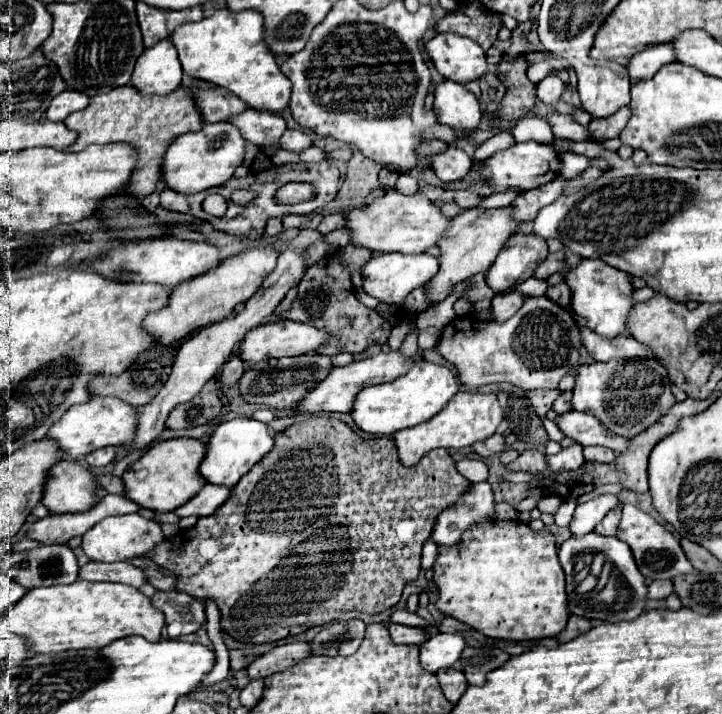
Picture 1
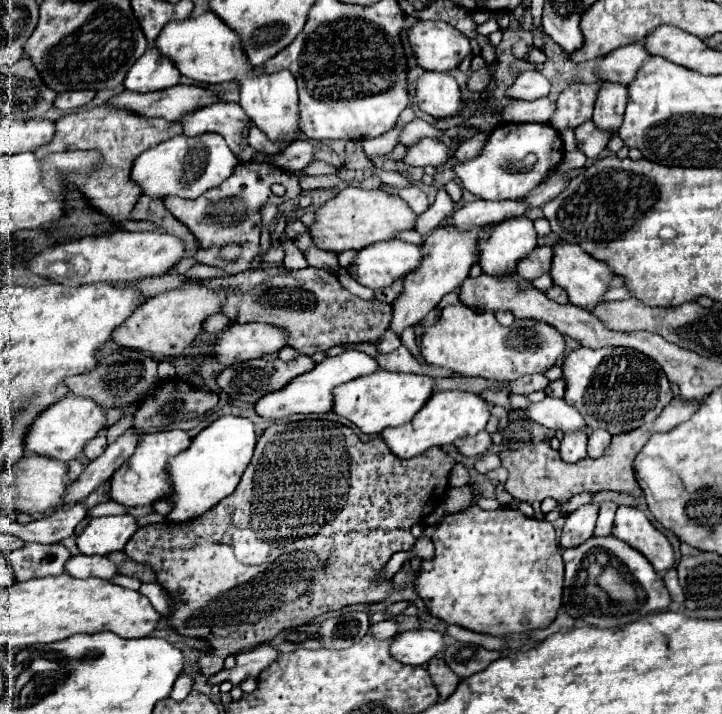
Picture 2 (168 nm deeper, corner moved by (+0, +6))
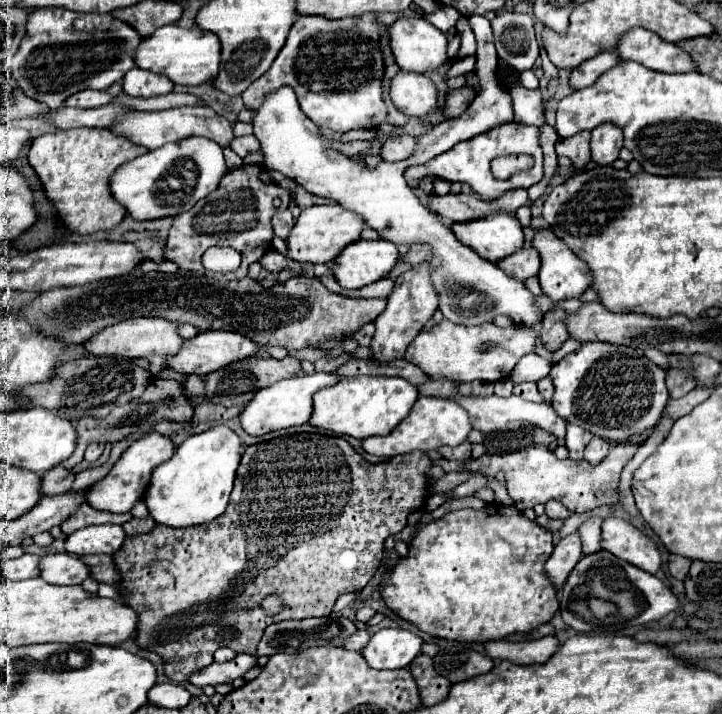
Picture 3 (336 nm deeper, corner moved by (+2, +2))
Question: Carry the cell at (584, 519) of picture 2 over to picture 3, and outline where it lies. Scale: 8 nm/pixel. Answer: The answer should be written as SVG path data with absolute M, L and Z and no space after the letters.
M570 534L570 536L566 536L564 540L560 540L554 546L552 556L544 564L544 572L546 572L548 580L554 582L556 590L562 588L562 584L566 582L566 576L572 572L574 564L580 558L582 558L582 550L580 550L580 538L578 538L578 534Z

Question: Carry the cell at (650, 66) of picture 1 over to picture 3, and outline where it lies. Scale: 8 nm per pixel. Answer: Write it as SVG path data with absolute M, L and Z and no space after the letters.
M602 52L602 54L594 56L594 58L586 60L578 68L574 68L570 72L570 80L568 82L570 82L570 86L574 90L582 90L586 86L592 86L598 80L600 74L604 74L610 68L614 68L618 62L620 62L620 58L618 58L616 52Z

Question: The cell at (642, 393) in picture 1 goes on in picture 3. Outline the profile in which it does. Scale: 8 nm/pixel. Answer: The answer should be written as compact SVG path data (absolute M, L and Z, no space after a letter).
M586 342L552 366L550 380L554 384L554 396L550 404L558 412L558 416L562 416L566 422L572 422L588 432L594 432L594 436L600 436L604 440L618 442L644 430L652 430L658 424L662 410L668 402L668 390L664 378L666 372L660 366L652 364L642 352L634 348L614 346L608 342Z

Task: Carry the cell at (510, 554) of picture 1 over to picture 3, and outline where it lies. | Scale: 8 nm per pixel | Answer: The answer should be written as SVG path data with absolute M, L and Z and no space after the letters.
M486 506L482 510L456 510L426 524L412 540L406 558L384 574L380 594L386 606L434 638L458 642L502 640L514 632L528 632L552 620L558 610L554 586L544 574L544 564L552 554L552 534L528 520L514 506Z

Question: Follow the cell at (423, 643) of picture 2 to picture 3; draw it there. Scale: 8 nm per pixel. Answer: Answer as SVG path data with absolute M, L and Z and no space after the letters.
M382 628L372 634L370 644L362 648L362 656L376 670L406 668L422 648L422 640L402 628Z

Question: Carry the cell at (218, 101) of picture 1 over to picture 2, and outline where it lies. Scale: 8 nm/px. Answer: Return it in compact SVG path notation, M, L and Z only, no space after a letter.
M184 84L146 94L124 90L110 100L110 104L116 104L116 108L126 108L142 116L162 116L166 120L180 120L212 102L218 102L218 94L214 90Z

